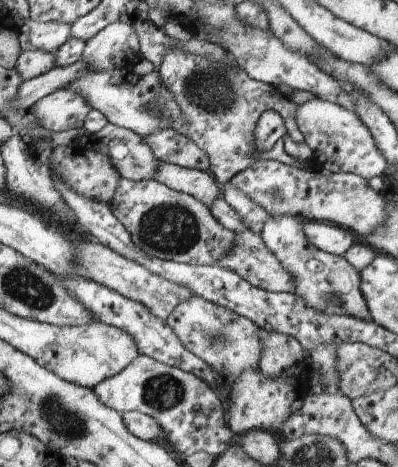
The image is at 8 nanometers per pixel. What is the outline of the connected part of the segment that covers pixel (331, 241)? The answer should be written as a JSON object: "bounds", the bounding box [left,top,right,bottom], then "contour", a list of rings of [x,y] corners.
{"bounds":[306,220,354,256],"contour":[[[307,220],[306,235],[317,249],[336,256],[345,256],[354,244],[354,235],[348,228],[342,229],[331,222]]]}

